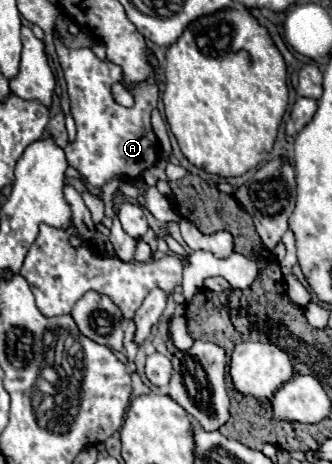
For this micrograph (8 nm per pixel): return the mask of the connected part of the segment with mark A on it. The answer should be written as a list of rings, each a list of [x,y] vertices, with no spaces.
[[[54,38],[54,44],[68,84],[72,116],[76,120],[78,130],[76,142],[70,142],[64,148],[68,164],[74,166],[96,188],[102,188],[102,184],[112,176],[120,176],[122,180],[140,178],[142,170],[156,164],[158,156],[158,140],[150,126],[150,114],[158,102],[156,82],[148,80],[144,84],[130,88],[136,106],[118,106],[110,90],[114,82],[122,82],[122,70],[116,64],[100,62],[90,48],[70,50],[62,46],[60,38]]]

